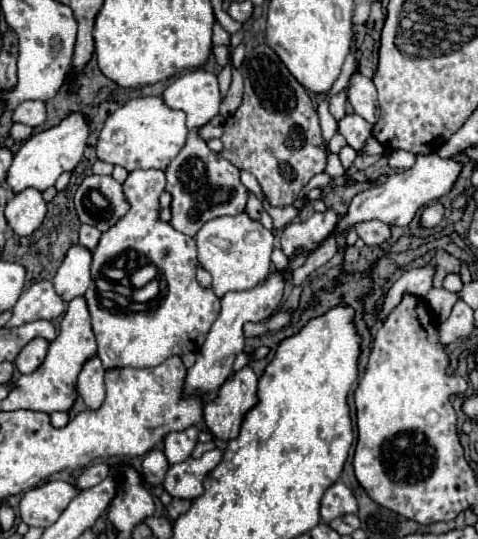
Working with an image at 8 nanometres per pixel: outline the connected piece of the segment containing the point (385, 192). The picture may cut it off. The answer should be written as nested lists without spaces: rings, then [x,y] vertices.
[[[426,154],[426,156],[418,156],[416,158],[416,166],[412,166],[410,170],[402,170],[396,174],[390,174],[384,182],[364,190],[362,194],[358,194],[350,208],[348,214],[344,216],[342,222],[338,222],[338,230],[344,230],[348,226],[354,226],[356,222],[364,222],[364,220],[380,220],[392,226],[408,226],[410,220],[416,216],[416,212],[420,210],[420,206],[426,206],[432,200],[442,198],[444,194],[448,194],[458,178],[462,170],[462,164],[452,160],[452,158],[440,158],[438,154]]]

